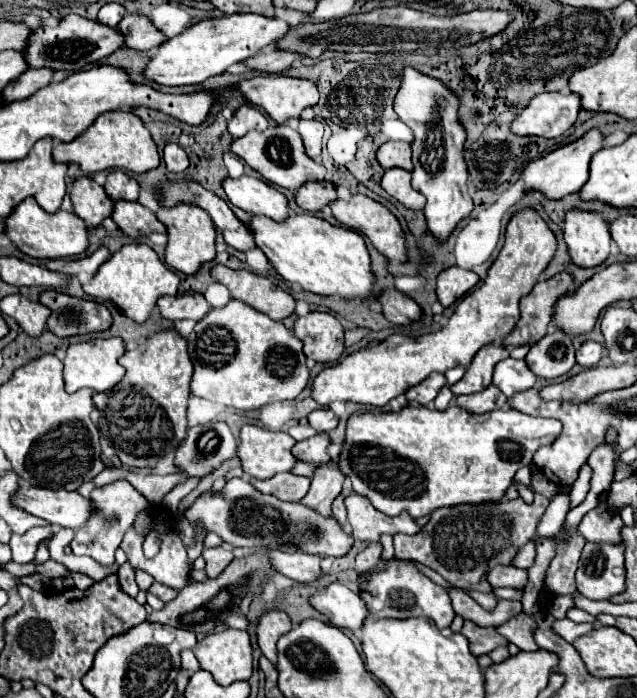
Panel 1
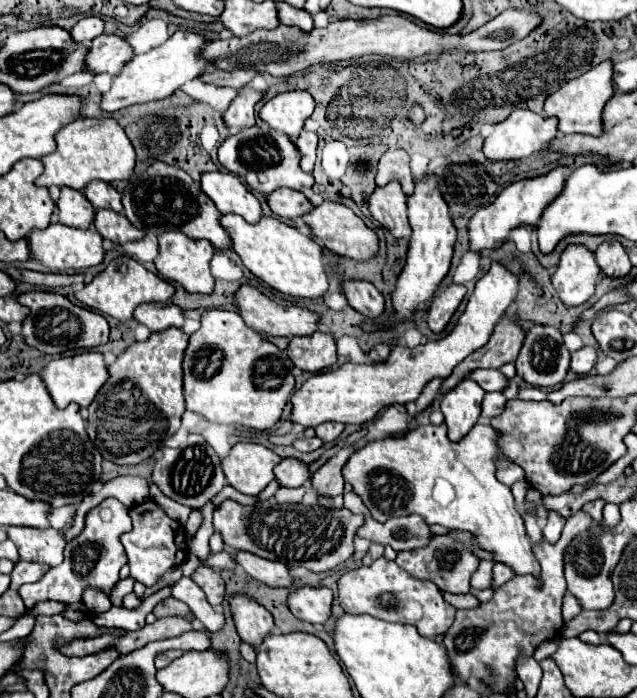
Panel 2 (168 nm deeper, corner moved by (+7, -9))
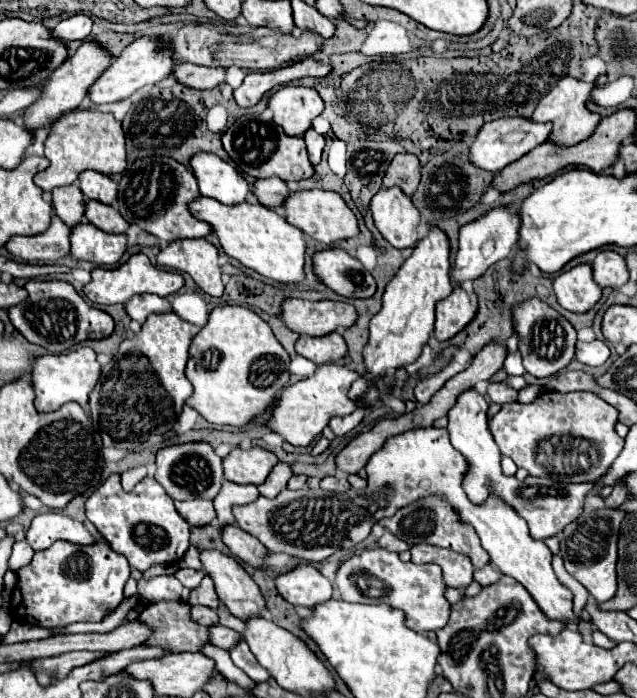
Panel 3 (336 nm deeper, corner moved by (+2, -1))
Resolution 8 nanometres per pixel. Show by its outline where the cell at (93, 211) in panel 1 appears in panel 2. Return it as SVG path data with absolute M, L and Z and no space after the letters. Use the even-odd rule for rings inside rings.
M63 188L57 200L57 216L59 216L59 222L65 226L89 228L93 224L95 210L79 190Z

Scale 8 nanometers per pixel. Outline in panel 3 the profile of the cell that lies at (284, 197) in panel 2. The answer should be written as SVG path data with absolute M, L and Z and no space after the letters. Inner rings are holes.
M266 178L266 180L256 180L252 194L260 200L264 206L282 206L286 196L290 196L290 188L284 180L280 178Z

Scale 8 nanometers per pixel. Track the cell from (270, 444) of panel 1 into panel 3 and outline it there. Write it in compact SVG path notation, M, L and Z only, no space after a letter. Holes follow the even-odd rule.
M252 446L248 450L244 448L236 448L232 450L226 458L224 458L224 476L226 480L230 482L236 482L236 484L262 484L268 476L268 472L278 464L278 456L270 450L264 450L260 446Z

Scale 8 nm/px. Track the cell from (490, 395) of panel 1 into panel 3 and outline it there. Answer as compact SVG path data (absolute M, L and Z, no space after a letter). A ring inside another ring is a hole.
M490 382L488 388L486 388L486 396L490 398L490 402L496 402L496 404L508 404L508 402L514 402L518 398L518 392L506 384L500 384L500 382Z

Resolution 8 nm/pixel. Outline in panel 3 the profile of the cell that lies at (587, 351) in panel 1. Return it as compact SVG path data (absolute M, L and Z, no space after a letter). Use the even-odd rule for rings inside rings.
M578 342L576 344L576 360L586 366L602 366L610 356L610 350L604 342Z

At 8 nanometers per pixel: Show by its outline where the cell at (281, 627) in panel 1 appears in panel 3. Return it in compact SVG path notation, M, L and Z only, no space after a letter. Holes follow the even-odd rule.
M202 550L200 560L206 574L214 580L218 598L236 618L246 622L250 616L262 616L266 612L262 592L258 592L258 586L236 558L216 550Z

